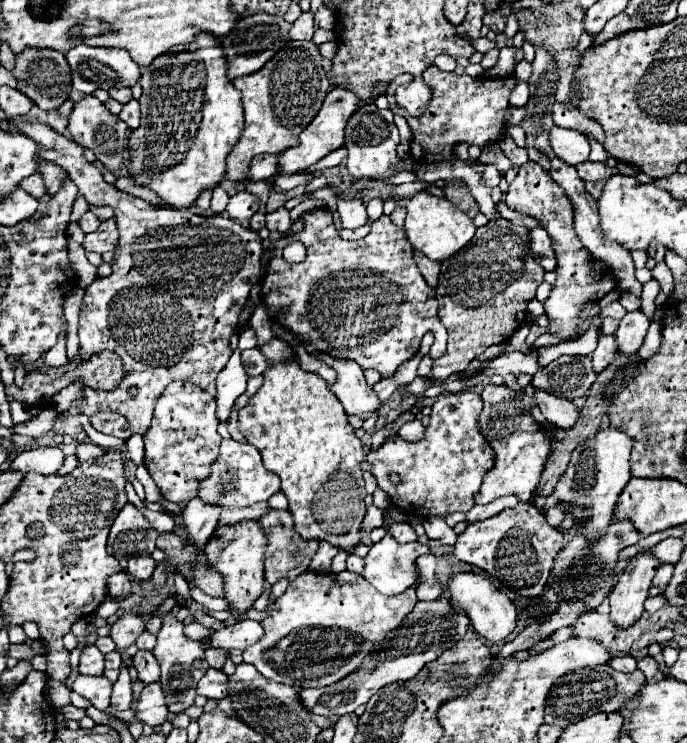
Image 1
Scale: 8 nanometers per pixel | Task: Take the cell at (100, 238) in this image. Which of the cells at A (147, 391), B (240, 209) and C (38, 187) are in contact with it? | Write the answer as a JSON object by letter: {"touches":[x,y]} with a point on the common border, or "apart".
{"A":{"touches":[118,232]},"B":"apart","C":"apart"}

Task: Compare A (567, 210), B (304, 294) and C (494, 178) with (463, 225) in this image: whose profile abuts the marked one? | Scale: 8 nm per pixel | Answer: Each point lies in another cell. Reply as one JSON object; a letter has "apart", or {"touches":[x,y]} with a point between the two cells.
{"A":"apart","B":{"touches":[407,238]},"C":"apart"}

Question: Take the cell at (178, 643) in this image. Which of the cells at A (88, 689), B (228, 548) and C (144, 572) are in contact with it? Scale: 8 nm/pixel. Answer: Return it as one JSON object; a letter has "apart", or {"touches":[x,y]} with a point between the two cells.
{"A":"apart","B":"apart","C":"apart"}

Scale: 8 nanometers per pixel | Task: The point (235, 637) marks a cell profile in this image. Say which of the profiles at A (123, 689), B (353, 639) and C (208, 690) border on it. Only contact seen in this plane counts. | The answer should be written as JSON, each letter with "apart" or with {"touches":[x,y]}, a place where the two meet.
{"A":"apart","B":{"touches":[258,638]},"C":"apart"}

